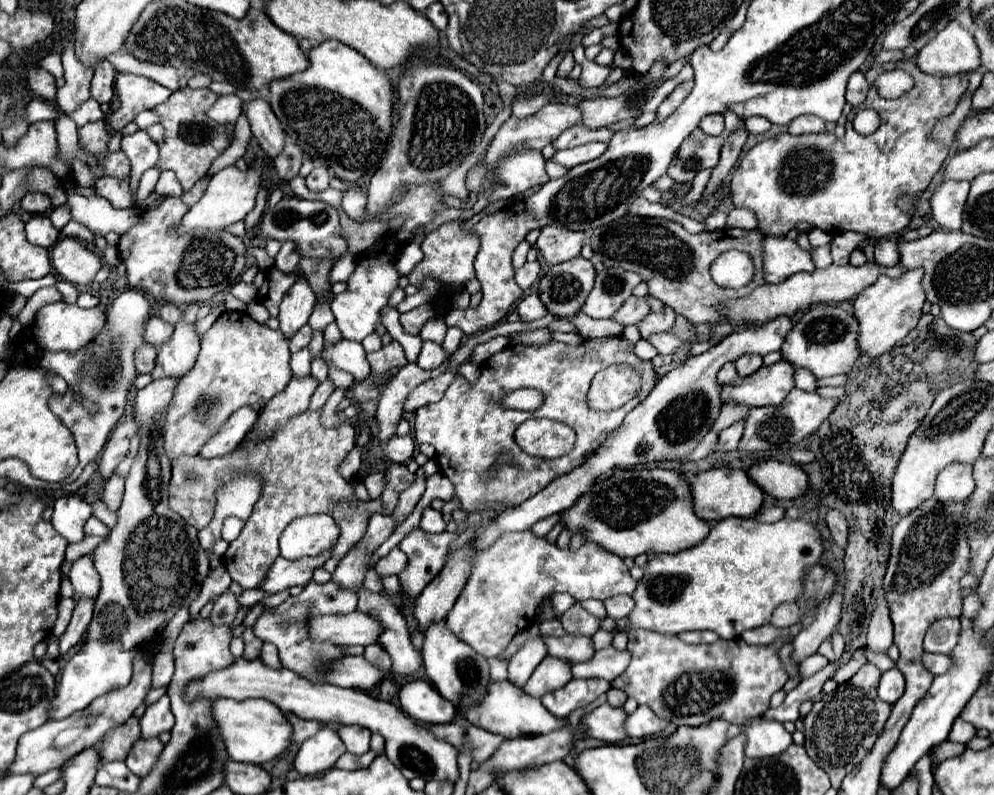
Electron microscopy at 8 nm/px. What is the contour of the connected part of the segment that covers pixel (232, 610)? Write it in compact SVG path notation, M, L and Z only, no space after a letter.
M226 590L226 592L222 592L222 594L218 596L218 600L214 602L210 620L212 620L214 624L226 624L226 626L228 626L228 624L234 620L238 608L240 608L240 606L238 606L236 596L232 594L232 590Z

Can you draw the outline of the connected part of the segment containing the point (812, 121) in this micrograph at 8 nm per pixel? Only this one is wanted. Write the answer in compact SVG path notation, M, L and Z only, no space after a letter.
M798 116L788 124L790 134L810 134L810 132L824 132L826 124L824 120L818 120L818 116Z

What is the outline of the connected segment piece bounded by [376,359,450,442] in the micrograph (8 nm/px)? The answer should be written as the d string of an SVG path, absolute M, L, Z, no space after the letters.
M450 359L439 368L422 370L418 364L408 362L406 366L398 368L396 374L392 374L386 382L380 384L380 402L376 410L376 420L378 420L378 440L386 442L396 436L396 426L402 420L404 414L404 402L408 400L408 394L422 382L440 376L447 371Z

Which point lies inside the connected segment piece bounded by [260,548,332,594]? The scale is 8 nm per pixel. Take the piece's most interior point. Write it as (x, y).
(285, 573)

